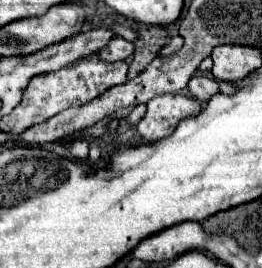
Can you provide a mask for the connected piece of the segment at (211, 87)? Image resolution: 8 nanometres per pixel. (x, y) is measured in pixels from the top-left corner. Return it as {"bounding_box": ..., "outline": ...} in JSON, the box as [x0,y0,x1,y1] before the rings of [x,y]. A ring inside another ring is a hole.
{"bounding_box":[188,75,218,101],"outline":[[[196,75],[188,83],[188,91],[198,99],[198,101],[210,101],[212,95],[218,93],[218,81],[208,79],[204,75]]]}

